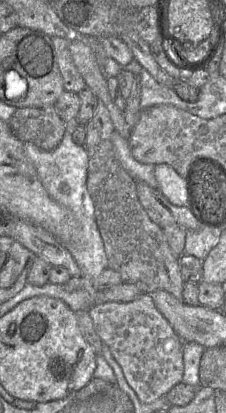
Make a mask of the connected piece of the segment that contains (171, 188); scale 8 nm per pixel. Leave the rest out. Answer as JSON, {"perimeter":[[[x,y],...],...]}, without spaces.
{"perimeter":[[[167,164],[155,165],[154,173],[158,182],[158,189],[171,204],[178,207],[189,206],[187,179],[182,178]]]}

